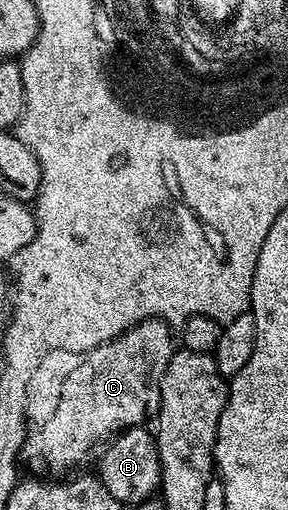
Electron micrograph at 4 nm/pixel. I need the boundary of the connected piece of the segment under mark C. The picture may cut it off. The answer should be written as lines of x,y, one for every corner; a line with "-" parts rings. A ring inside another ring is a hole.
145,319
112,341
96,345
91,351
75,354
74,363
43,362
40,369
35,370
32,383
35,388
46,387
49,383
51,387
46,399
38,399
34,407
33,403
26,407
26,440
21,454
25,466
27,463
38,477
65,476
70,473
65,471
80,466
90,454
95,454
94,446
98,442
109,441
130,427
143,426
147,422
146,410
150,403
151,407
160,403
164,369
168,369
168,361
172,361
176,350
176,343
170,340
170,331
171,324
163,319

